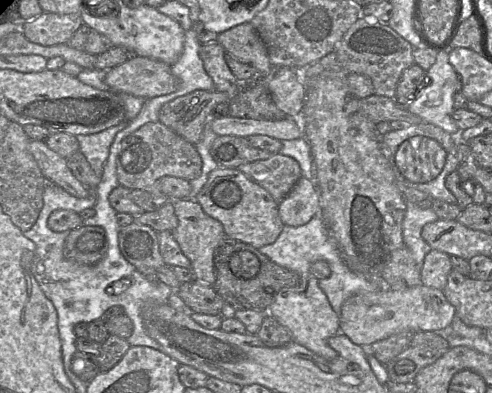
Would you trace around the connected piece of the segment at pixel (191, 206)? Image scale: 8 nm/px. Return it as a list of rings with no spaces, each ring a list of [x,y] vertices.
[[[180,199],[173,202],[178,225],[172,235],[182,252],[191,262],[195,279],[205,285],[215,283],[214,253],[220,242],[226,237],[223,225],[206,214],[196,199]]]

